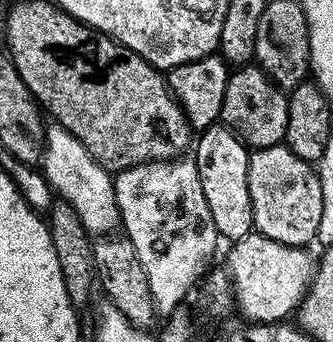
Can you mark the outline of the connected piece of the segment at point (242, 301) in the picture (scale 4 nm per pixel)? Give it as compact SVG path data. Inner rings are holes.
M252 231L249 235L245 235L239 241L230 242L229 248L231 250L227 253L227 262L225 262L225 268L231 278L231 288L233 290L233 301L234 304L239 304L239 309L244 313L246 320L251 323L279 323L284 319L290 318L287 317L296 312L298 308L298 304L303 300L303 294L306 293L307 288L311 285L311 277L315 274L315 266L317 264L316 258L313 256L310 257L307 254L308 250L306 248L297 246L297 245L282 245L281 243L277 243L273 239L269 239L265 235L261 235L260 233Z

